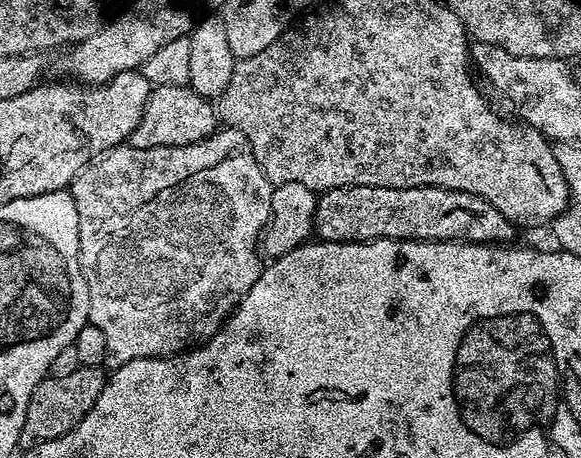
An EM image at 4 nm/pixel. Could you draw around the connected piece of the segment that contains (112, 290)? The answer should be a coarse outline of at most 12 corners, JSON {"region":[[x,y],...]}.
{"region":[[245,133],[114,147],[69,190],[115,367],[208,343],[273,184]]}

